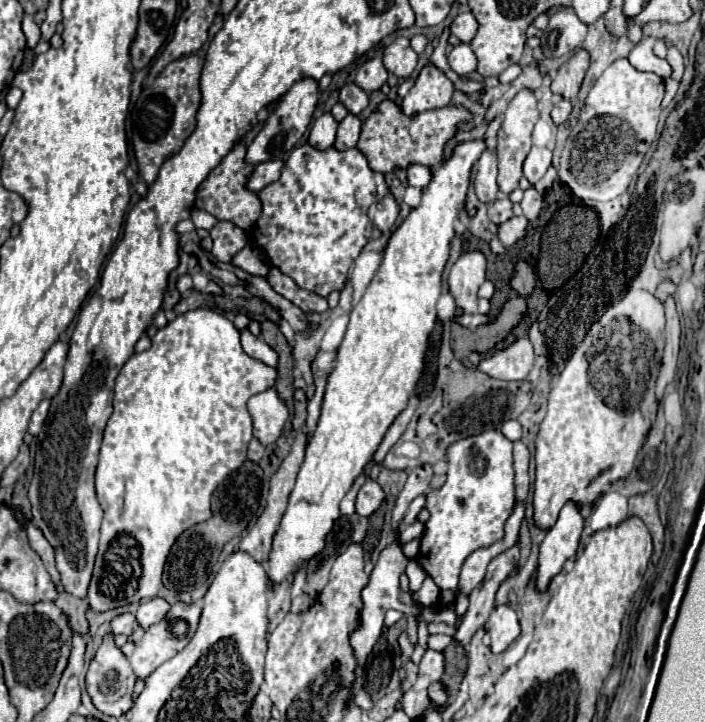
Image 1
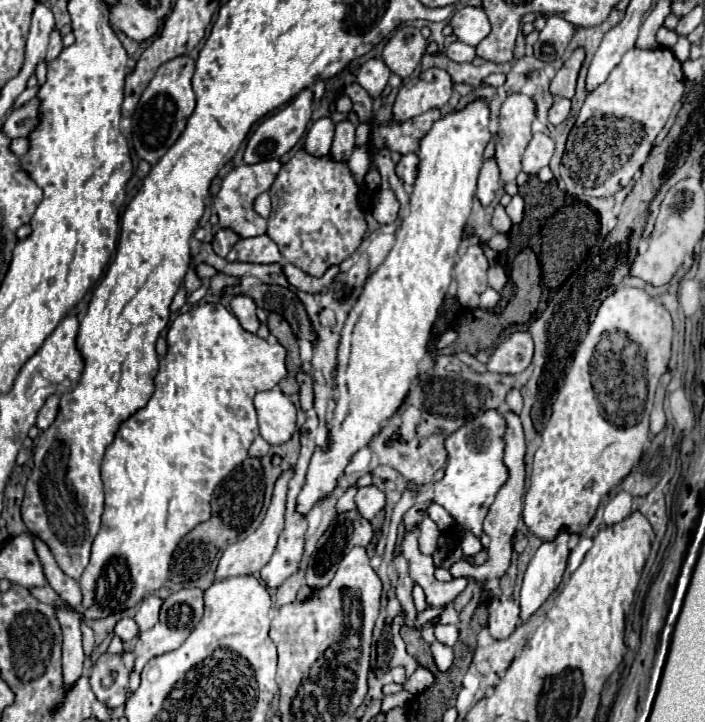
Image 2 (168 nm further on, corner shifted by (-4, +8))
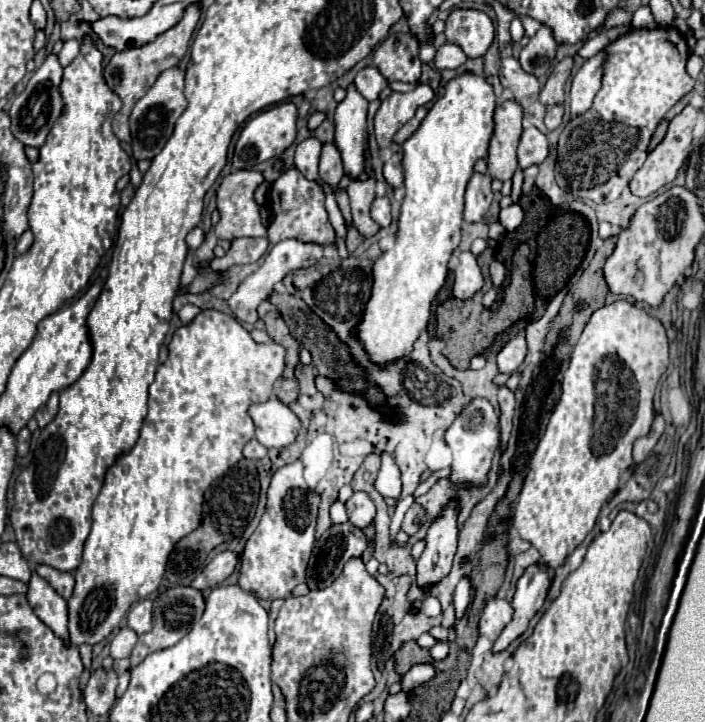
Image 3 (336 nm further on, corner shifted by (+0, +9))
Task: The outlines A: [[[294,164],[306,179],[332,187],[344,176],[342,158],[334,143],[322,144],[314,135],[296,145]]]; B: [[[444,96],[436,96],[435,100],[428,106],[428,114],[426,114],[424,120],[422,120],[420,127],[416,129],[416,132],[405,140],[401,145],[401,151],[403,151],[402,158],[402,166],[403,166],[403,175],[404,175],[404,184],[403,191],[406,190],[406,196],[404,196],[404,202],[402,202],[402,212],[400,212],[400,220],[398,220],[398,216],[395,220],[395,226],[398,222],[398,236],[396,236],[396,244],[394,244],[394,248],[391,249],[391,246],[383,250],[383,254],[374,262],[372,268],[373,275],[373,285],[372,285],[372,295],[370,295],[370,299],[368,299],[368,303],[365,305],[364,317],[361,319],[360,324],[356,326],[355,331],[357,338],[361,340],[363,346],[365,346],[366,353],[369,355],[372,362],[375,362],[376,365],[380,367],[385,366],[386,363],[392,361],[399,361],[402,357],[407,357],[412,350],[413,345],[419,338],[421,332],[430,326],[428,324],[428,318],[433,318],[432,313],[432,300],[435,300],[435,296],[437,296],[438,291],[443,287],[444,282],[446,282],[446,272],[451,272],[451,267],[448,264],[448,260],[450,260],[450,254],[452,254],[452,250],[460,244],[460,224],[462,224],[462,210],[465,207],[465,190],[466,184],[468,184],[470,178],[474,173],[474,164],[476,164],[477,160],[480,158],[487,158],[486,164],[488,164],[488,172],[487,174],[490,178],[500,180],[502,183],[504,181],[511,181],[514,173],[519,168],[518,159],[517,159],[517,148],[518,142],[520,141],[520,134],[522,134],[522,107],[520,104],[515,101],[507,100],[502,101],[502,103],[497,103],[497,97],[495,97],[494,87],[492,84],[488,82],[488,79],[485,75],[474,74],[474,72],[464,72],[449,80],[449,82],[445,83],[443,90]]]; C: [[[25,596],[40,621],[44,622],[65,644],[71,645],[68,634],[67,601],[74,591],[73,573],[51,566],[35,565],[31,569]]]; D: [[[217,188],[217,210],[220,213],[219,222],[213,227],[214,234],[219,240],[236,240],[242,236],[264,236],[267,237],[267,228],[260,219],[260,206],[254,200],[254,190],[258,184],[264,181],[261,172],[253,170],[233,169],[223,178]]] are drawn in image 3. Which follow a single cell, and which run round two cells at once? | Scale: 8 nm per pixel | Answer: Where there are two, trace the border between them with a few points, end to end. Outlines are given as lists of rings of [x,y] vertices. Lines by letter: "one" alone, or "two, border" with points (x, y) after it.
A: two, border (323, 144), (318, 158), (318, 179), (320, 181)
B: two, border (497, 103), (492, 116), (494, 125), (489, 138), (487, 157)
C: two, border (34, 567), (35, 571), (66, 601)
D: one

